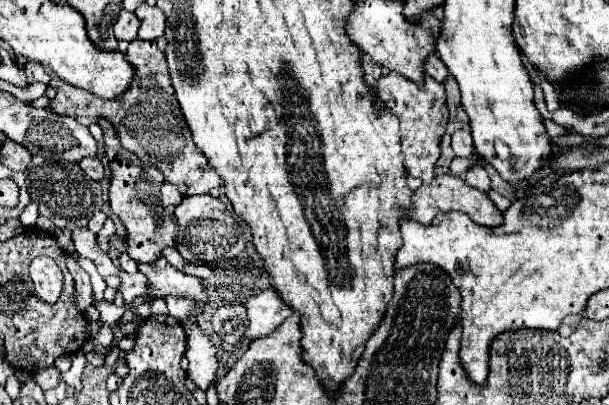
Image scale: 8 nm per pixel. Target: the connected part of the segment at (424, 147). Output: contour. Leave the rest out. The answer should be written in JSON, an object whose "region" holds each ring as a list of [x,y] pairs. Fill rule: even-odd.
{"region":[[[381,76],[377,80],[377,96],[383,100],[383,104],[399,118],[401,124],[401,148],[405,154],[405,168],[409,176],[421,178],[425,184],[429,184],[435,178],[435,162],[439,154],[439,142],[445,134],[445,86],[435,82],[431,76],[425,76],[425,84],[415,84],[407,80],[405,76]]]}

